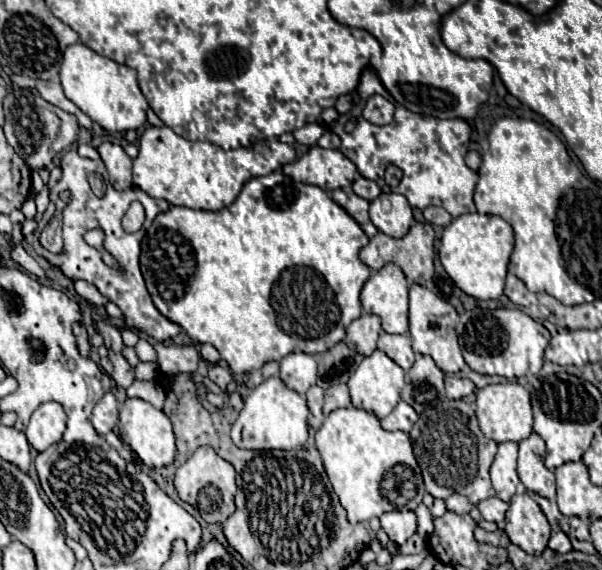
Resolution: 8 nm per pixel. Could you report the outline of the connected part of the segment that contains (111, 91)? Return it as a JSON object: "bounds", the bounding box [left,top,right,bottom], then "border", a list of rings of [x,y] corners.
{"bounds":[61,42,149,132],"border":[[[81,42],[71,44],[65,50],[61,64],[61,86],[65,90],[65,96],[69,96],[73,104],[77,104],[93,122],[97,122],[107,132],[137,130],[147,122],[145,112],[149,106],[137,86],[136,72],[126,65],[95,54]]]}

